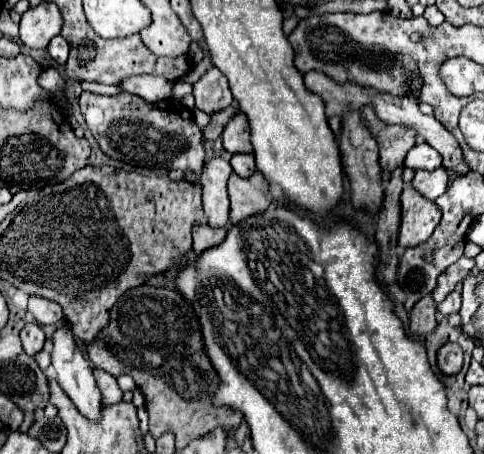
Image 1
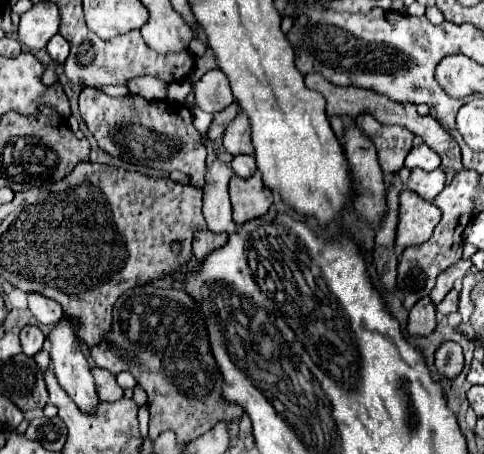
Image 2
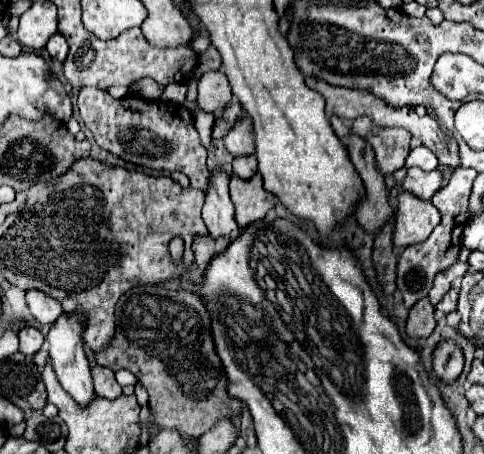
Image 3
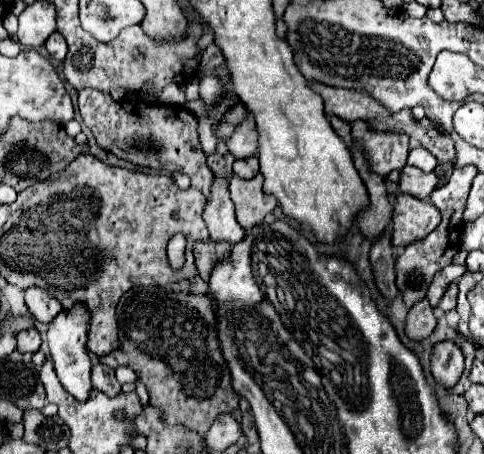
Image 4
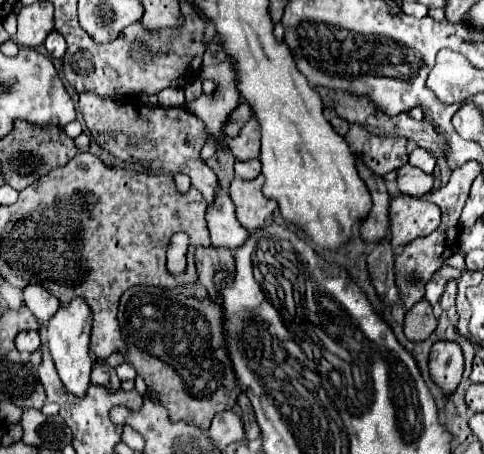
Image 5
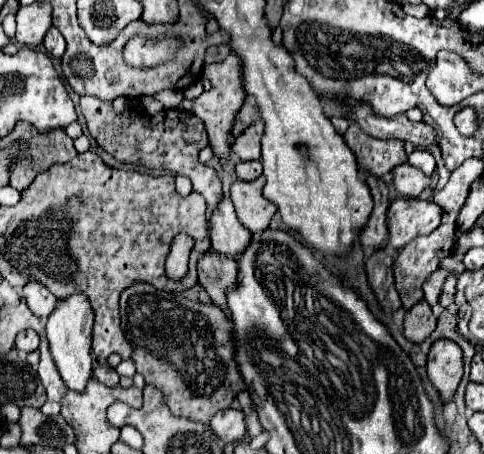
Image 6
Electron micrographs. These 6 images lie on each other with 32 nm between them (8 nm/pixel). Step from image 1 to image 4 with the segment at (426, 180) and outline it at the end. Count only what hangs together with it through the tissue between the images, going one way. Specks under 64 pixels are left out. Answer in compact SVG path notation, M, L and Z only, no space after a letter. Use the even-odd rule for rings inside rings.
M406 166L400 172L402 172L400 174L400 182L398 182L400 192L416 196L416 198L430 196L430 192L438 184L438 176L434 172L426 174L426 172L422 172L420 168L414 168L414 166Z

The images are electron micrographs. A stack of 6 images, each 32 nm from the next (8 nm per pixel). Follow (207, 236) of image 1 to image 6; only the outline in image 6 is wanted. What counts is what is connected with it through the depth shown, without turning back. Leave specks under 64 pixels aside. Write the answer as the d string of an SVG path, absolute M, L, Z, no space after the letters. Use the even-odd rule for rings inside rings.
M208 250L198 262L200 286L208 292L212 302L216 302L216 306L222 312L226 312L226 316L228 316L226 294L228 294L228 288L236 288L236 272L238 272L238 266L234 260L218 256L212 250Z

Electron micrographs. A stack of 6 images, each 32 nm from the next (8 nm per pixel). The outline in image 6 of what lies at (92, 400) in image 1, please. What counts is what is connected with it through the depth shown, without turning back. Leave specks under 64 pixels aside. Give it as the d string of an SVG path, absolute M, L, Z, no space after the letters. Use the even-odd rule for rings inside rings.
M76 292L64 300L58 300L56 308L52 310L52 316L48 316L46 322L46 336L50 342L52 358L58 366L58 372L62 380L76 392L82 392L88 378L92 376L92 326L94 326L94 310L90 306L88 296L82 292Z

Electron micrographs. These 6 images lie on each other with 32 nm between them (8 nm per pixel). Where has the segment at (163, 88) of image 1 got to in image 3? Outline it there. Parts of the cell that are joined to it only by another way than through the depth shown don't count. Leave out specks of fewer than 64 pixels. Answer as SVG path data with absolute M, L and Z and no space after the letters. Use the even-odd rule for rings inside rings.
M150 78L140 80L140 84L136 88L132 88L134 92L140 92L140 96L144 96L146 100L158 100L162 94L162 88L158 88L158 84Z

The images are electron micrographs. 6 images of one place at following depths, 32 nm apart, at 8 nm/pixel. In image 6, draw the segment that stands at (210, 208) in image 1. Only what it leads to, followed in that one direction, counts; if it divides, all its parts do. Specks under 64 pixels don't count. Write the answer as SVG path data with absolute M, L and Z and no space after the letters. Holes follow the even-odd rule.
M224 198L218 204L216 212L212 214L210 226L212 226L212 236L210 236L212 250L220 252L232 260L240 260L240 252L244 252L244 248L248 248L248 244L252 242L252 234L236 218L230 198Z

